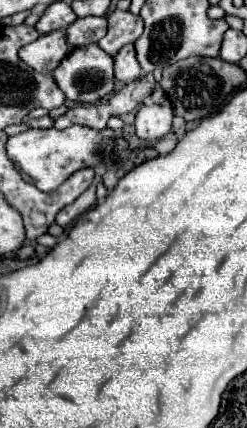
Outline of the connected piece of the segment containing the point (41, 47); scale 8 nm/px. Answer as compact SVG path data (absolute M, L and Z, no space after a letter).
M54 30L50 34L42 34L32 44L26 44L20 50L20 58L38 72L52 74L52 70L60 64L60 60L70 52L66 44L66 34L62 30Z

